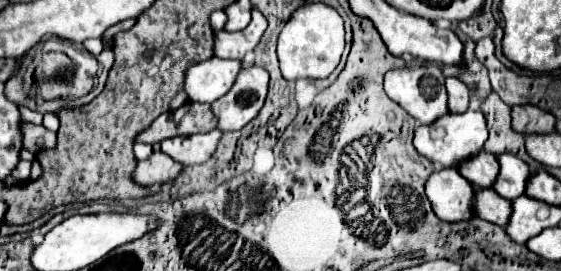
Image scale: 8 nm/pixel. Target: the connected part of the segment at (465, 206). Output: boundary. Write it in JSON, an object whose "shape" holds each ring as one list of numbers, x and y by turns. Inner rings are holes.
{"shape":[[446,167,438,173,432,173,426,181,426,195,432,203,434,213,442,221,466,221,472,213,472,185,458,173,458,169]]}

